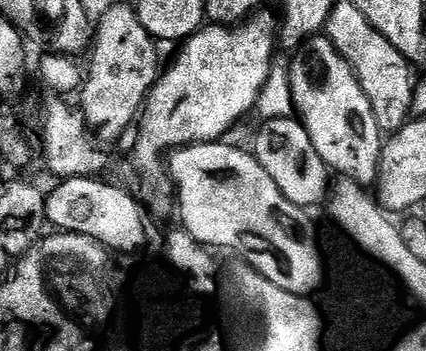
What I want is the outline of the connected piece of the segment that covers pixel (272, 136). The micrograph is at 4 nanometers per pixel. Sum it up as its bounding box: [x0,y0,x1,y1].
[254,117,330,208]

